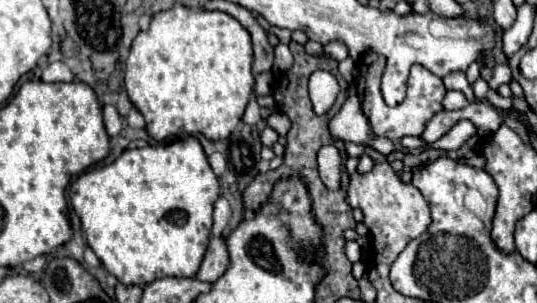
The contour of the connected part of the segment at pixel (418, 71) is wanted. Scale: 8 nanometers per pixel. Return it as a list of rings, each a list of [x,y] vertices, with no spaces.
[[[368,52],[360,58],[358,62],[358,70],[360,70],[360,78],[356,82],[356,88],[358,88],[358,96],[362,100],[362,108],[364,108],[364,114],[374,130],[374,134],[378,136],[386,136],[390,140],[400,140],[404,136],[420,136],[424,132],[424,126],[426,122],[442,110],[442,100],[446,96],[446,88],[444,88],[444,82],[440,76],[432,74],[430,70],[426,70],[424,66],[420,64],[414,64],[412,66],[412,74],[408,78],[408,92],[406,92],[406,98],[402,104],[390,108],[386,106],[384,98],[382,98],[382,92],[380,92],[380,78],[384,74],[384,68],[386,68],[386,58],[376,54],[376,52]]]

